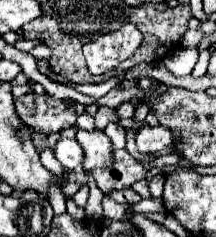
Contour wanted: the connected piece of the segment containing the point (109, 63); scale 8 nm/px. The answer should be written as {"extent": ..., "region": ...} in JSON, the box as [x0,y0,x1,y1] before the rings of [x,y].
{"extent":[84,26,142,74],"region":[[[122,26],[84,44],[84,56],[92,74],[104,74],[130,58],[142,44],[142,32],[136,26]]]}

